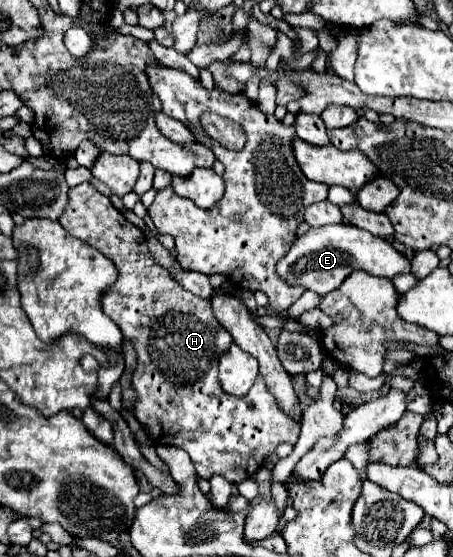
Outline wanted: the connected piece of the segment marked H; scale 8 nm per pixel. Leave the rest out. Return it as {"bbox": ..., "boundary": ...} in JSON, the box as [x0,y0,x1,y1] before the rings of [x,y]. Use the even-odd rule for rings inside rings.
{"bbox":[60,182,300,484],"boundary":[[[90,182],[70,188],[68,206],[60,216],[60,224],[70,236],[76,236],[100,250],[106,258],[114,262],[118,270],[116,282],[102,292],[100,302],[104,314],[114,320],[114,324],[136,348],[138,364],[132,374],[132,388],[138,394],[138,402],[134,402],[134,416],[142,426],[146,426],[152,446],[182,448],[190,454],[196,472],[204,480],[210,480],[214,474],[220,474],[228,482],[238,484],[246,478],[252,478],[252,474],[262,466],[264,458],[270,452],[274,452],[278,444],[296,444],[300,424],[290,420],[280,410],[278,402],[268,392],[262,375],[256,378],[248,392],[248,398],[236,398],[222,390],[218,382],[218,358],[224,352],[224,348],[232,344],[232,336],[220,326],[220,322],[212,314],[210,300],[202,300],[188,292],[184,286],[176,284],[170,272],[154,262],[152,254],[148,252],[144,232],[136,228],[132,222],[128,222],[104,194],[100,194]]]}

